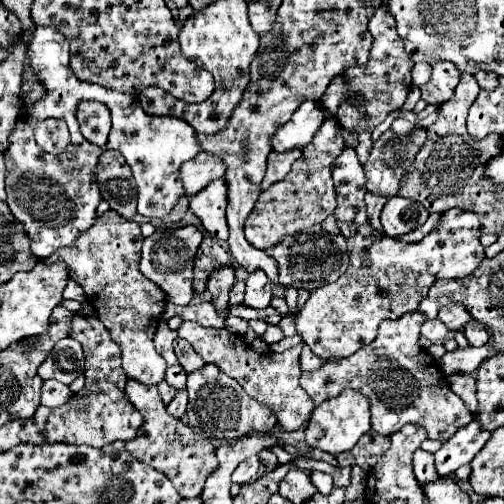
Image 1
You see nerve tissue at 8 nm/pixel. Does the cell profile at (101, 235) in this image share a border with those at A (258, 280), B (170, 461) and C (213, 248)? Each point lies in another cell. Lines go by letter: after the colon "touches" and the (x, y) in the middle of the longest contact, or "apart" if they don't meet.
A: apart
B: touches (142, 382)
C: apart

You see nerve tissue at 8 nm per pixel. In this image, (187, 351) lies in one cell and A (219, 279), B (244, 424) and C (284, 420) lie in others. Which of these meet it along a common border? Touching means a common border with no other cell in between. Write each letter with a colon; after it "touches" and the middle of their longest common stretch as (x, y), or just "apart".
A: apart
B: touches (197, 368)
C: touches (193, 348)

